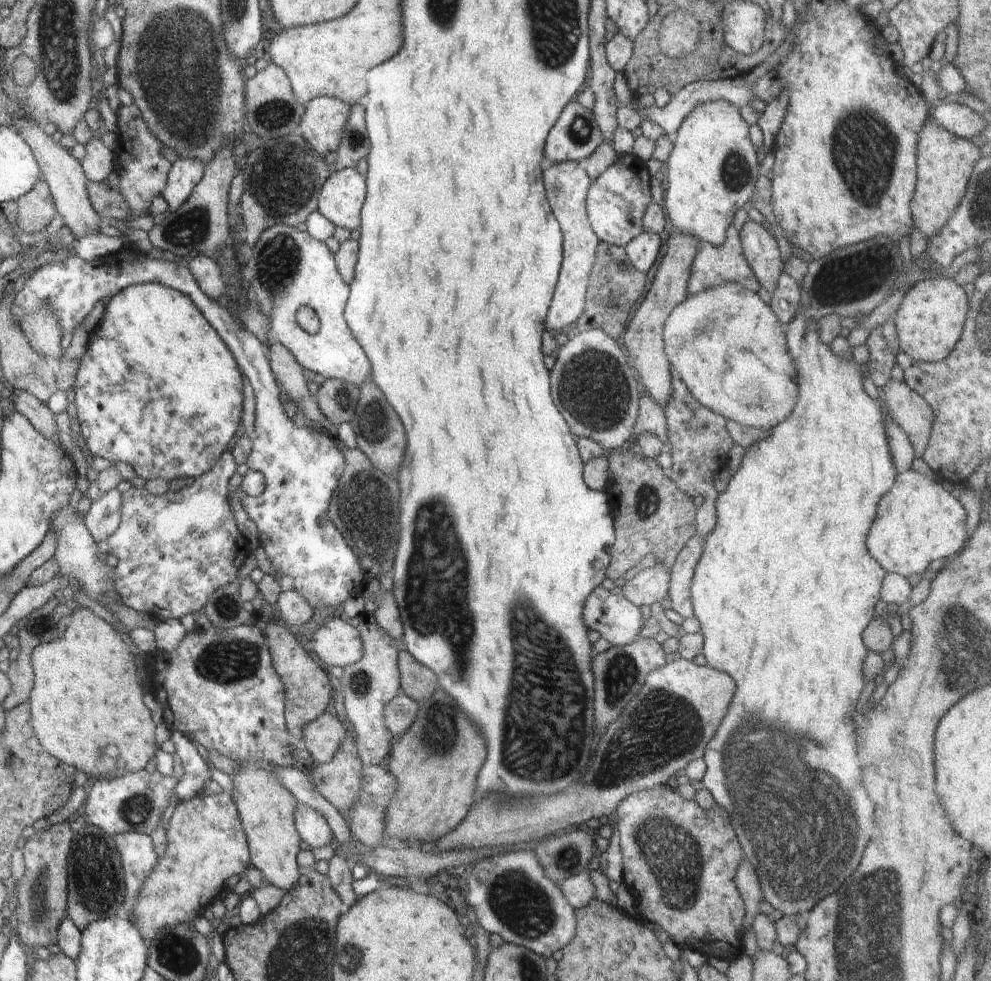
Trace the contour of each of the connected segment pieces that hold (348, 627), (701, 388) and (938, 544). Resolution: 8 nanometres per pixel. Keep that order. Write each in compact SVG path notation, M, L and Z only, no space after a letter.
M340 617L325 620L321 628L314 631L311 640L314 642L316 659L320 658L326 666L344 668L358 662L364 654L358 628Z
M722 283L689 295L670 312L663 328L664 352L672 374L684 382L702 406L746 426L772 428L790 414L790 408L794 408L794 396L798 396L794 360L788 352L786 334L780 325L771 306L762 301L758 293L740 284Z
M912 468L906 469L896 475L890 490L880 498L867 538L870 554L886 573L906 578L912 574L923 576L932 561L948 560L965 546L966 510L940 479L932 481Z

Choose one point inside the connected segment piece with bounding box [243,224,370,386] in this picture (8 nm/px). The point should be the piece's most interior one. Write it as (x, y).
(287, 269)

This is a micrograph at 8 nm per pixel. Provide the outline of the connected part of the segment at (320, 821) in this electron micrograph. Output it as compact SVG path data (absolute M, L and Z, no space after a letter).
M298 802L294 806L294 826L299 839L304 840L313 849L336 843L324 816Z

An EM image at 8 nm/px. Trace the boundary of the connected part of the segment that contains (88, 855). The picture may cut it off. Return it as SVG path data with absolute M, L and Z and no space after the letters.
M92 824L82 826L74 834L74 852L70 852L70 920L84 932L98 920L121 914L125 899L124 865L121 863L121 853L118 852L116 841Z

